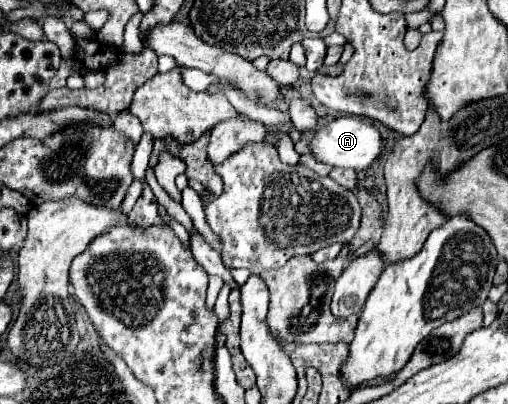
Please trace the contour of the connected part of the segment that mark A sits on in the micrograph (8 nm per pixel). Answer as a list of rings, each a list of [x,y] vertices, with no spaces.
[[[341,116],[335,120],[323,122],[317,130],[313,140],[309,142],[311,154],[329,166],[341,166],[341,168],[353,168],[353,170],[365,170],[383,150],[383,140],[379,136],[379,130],[361,118]]]

